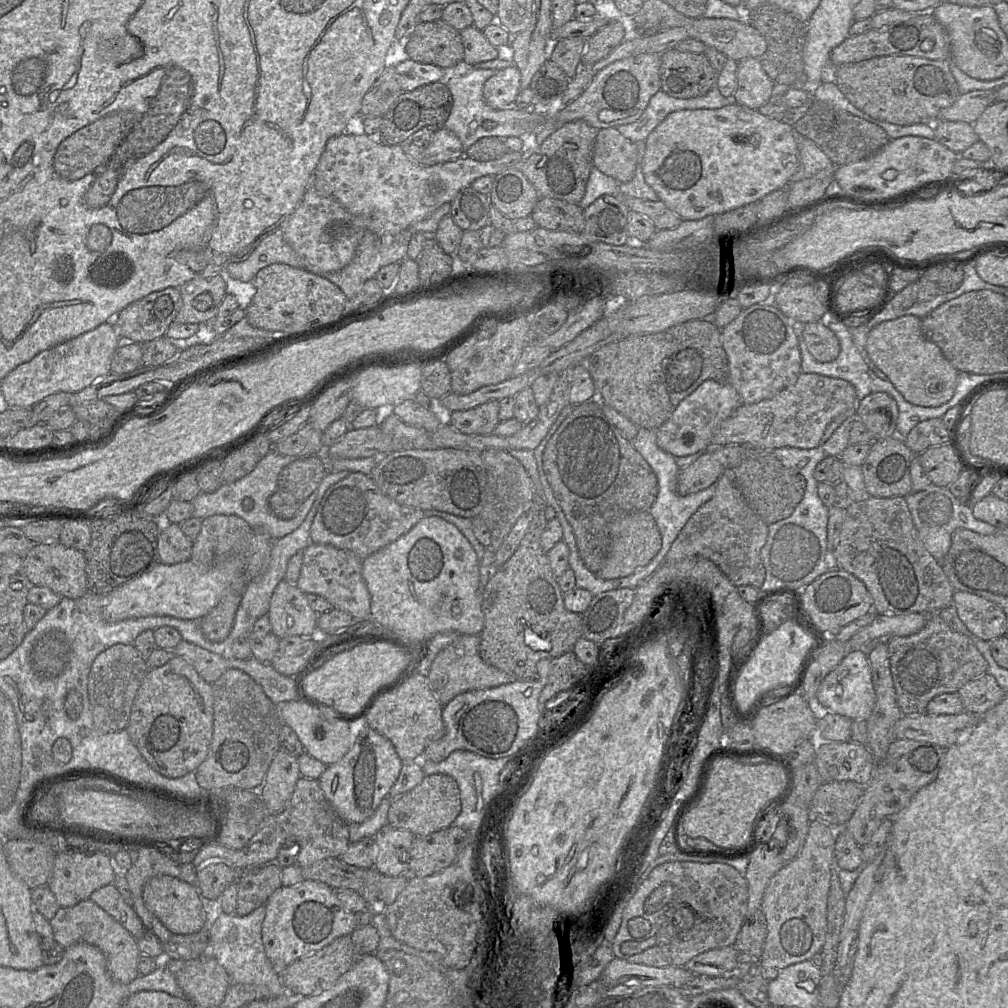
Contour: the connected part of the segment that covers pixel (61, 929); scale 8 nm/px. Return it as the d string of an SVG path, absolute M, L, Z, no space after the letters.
M90 899L74 906L59 908L49 921L54 940L64 948L74 944L87 943L99 948L107 960L107 969L113 980L129 984L139 977L138 960L141 955L137 940L112 916Z

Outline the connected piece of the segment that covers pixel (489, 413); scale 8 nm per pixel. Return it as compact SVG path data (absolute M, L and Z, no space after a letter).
M494 400L473 409L451 413L450 425L456 431L470 435L493 434L499 424L499 401Z

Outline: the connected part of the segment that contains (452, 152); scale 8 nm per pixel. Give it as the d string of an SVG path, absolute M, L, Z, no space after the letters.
M444 126L436 129L429 145L424 150L420 165L433 166L457 160L464 156L460 139Z

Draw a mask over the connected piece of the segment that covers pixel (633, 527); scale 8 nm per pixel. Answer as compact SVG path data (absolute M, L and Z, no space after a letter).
M649 511L630 512L611 524L610 547L602 569L594 573L602 579L618 579L633 574L647 565L659 552L661 534Z

